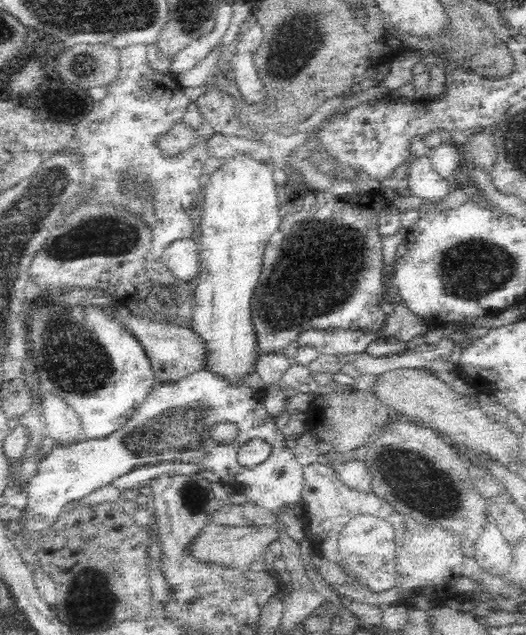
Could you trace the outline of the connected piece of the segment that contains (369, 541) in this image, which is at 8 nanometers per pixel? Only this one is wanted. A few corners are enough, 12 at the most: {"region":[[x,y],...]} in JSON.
{"region":[[356,515],[337,543],[346,584],[372,594],[398,587],[396,533]]}

